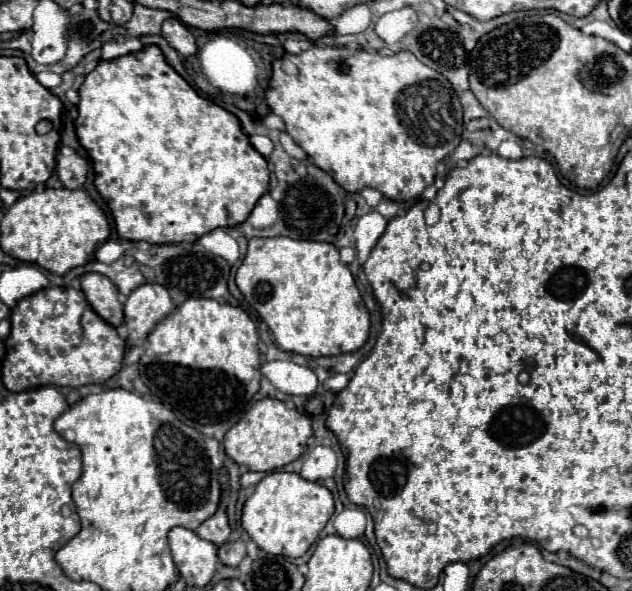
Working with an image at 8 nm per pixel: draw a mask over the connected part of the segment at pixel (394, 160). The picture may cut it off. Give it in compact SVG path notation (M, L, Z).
M311 46L297 56L285 54L273 62L273 76L265 96L271 112L283 118L285 132L295 144L347 192L375 188L393 202L419 198L433 184L437 164L461 142L463 110L453 86L411 52L381 56L365 50Z

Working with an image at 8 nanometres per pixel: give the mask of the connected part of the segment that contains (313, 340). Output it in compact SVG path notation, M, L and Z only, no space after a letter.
M285 236L253 238L235 284L273 332L277 348L285 352L313 358L335 356L361 348L369 338L369 312L333 244Z

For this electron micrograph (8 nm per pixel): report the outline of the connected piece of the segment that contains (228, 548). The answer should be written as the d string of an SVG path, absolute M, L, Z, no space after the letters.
M243 540L225 542L225 544L219 548L219 560L221 560L225 566L237 568L239 562L241 562L245 556L247 556L247 548L245 548L245 542L243 542Z

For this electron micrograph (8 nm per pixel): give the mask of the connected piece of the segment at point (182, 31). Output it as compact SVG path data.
M169 18L163 22L161 28L161 36L169 42L171 48L175 48L181 56L191 56L197 52L197 44L195 44L195 36L187 30L187 26L183 22L179 22L177 18Z

